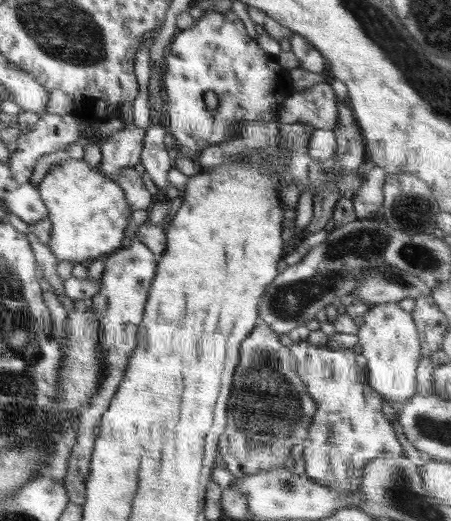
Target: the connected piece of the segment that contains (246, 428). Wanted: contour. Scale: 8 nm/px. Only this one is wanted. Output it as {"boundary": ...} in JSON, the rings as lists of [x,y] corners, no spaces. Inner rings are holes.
{"boundary":[[[258,325],[242,340],[227,407],[227,424],[219,437],[218,451],[225,467],[235,477],[254,475],[257,471],[282,469],[290,465],[290,453],[296,444],[302,444],[308,435],[310,422],[317,410],[300,377],[295,376],[296,363],[289,348],[282,345],[280,336],[270,327]]]}

